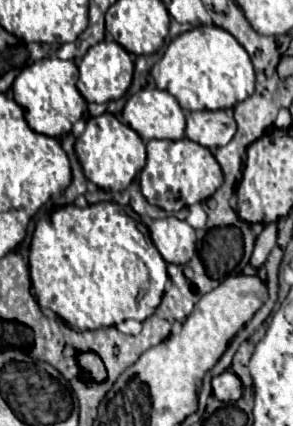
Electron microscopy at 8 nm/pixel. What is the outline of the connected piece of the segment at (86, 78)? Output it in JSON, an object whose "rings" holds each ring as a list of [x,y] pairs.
{"rings":[[[102,40],[96,46],[92,46],[86,56],[80,62],[80,80],[78,80],[78,90],[84,96],[86,102],[96,102],[104,104],[110,100],[118,100],[126,94],[130,82],[132,82],[132,70],[134,62],[130,54],[114,40]]]}

